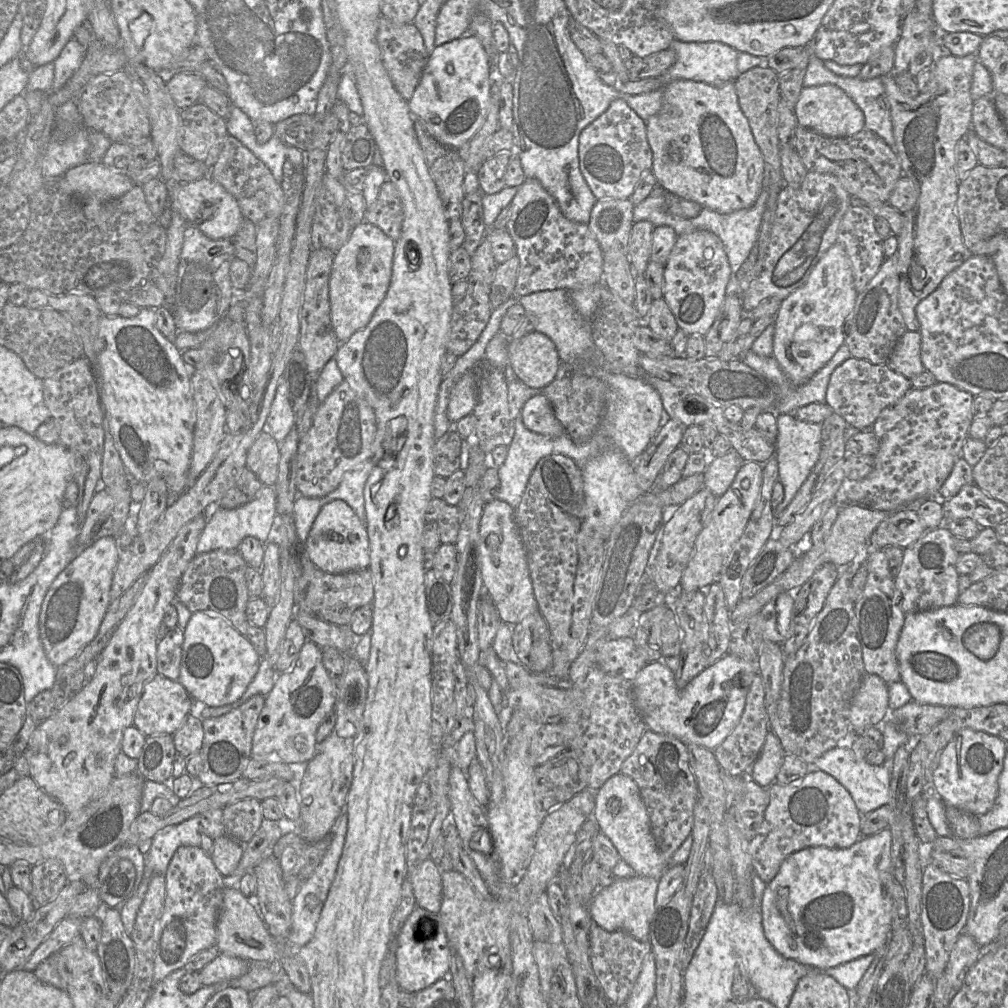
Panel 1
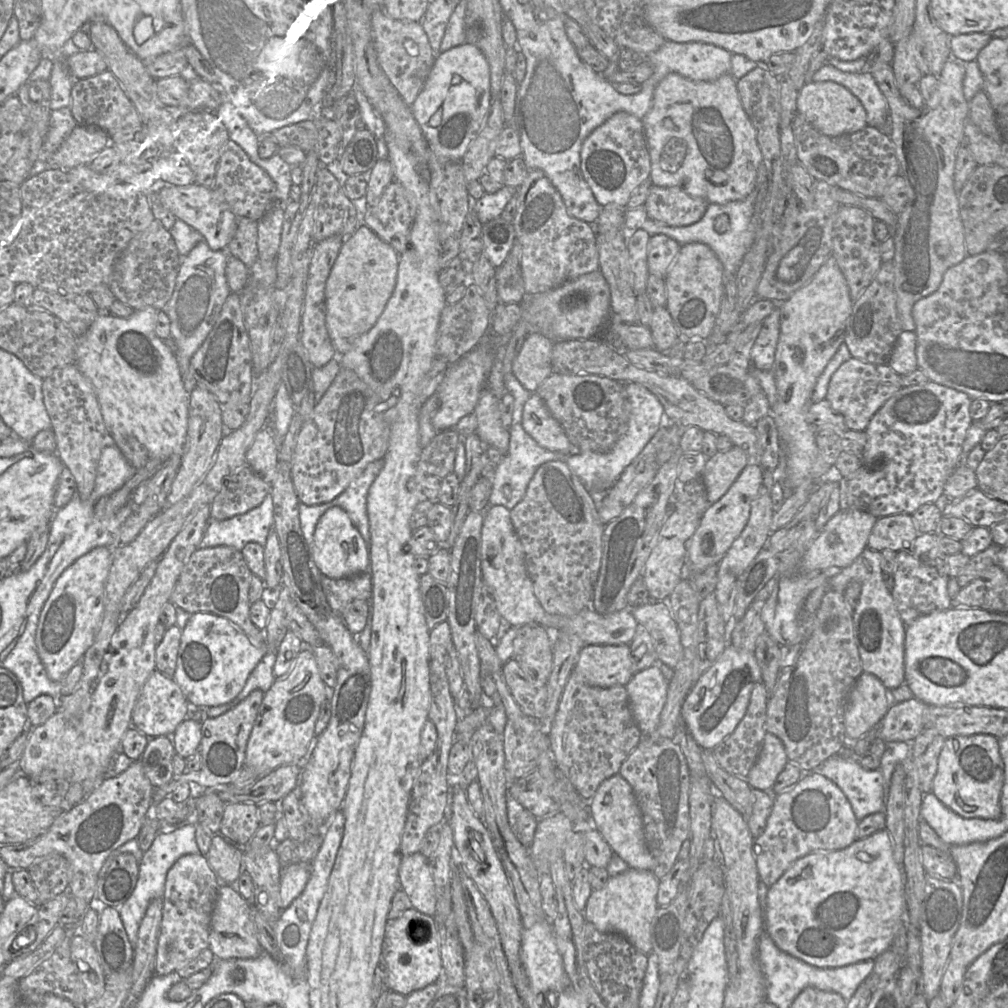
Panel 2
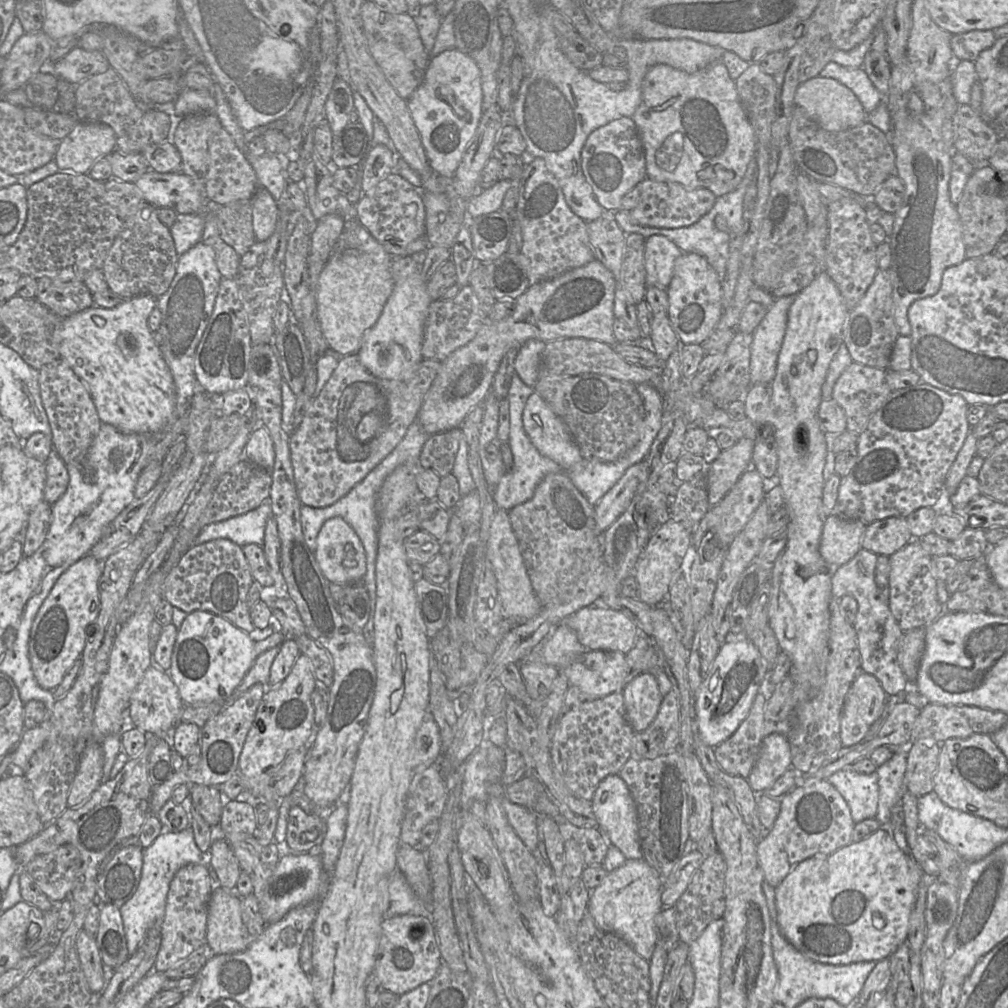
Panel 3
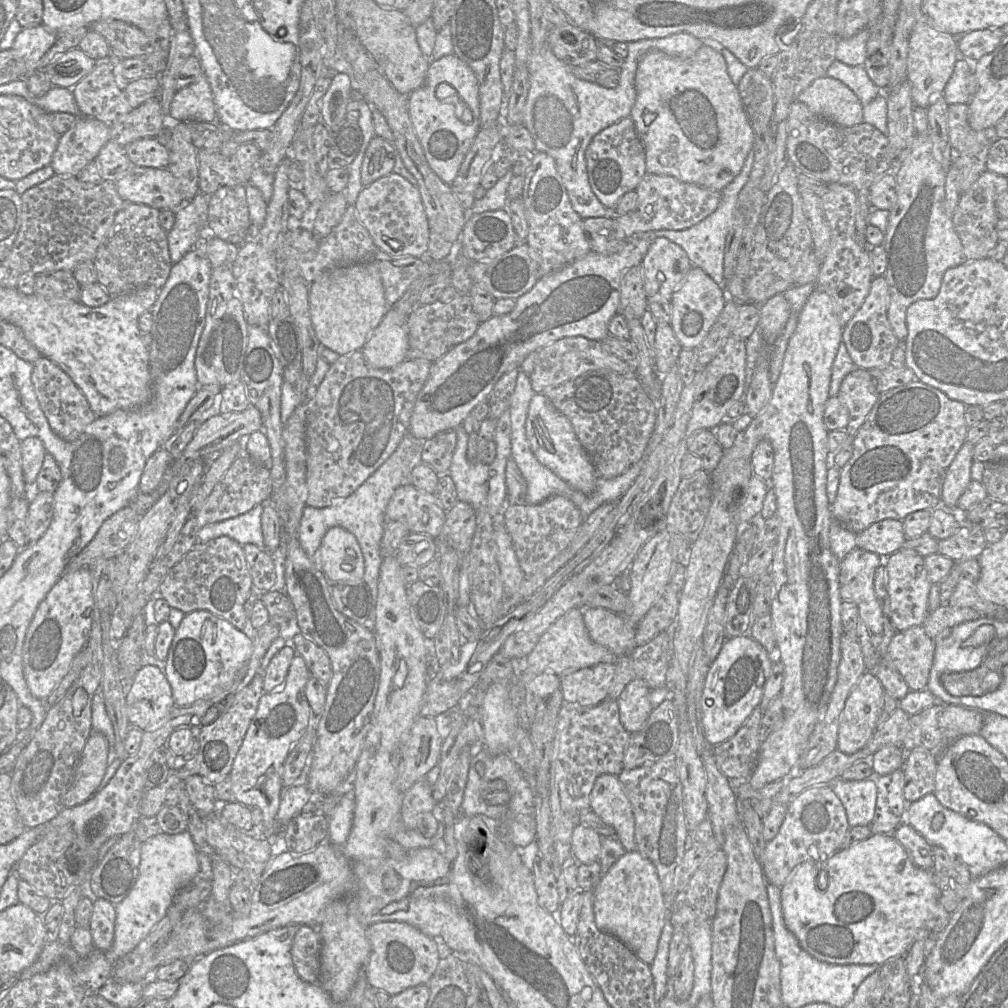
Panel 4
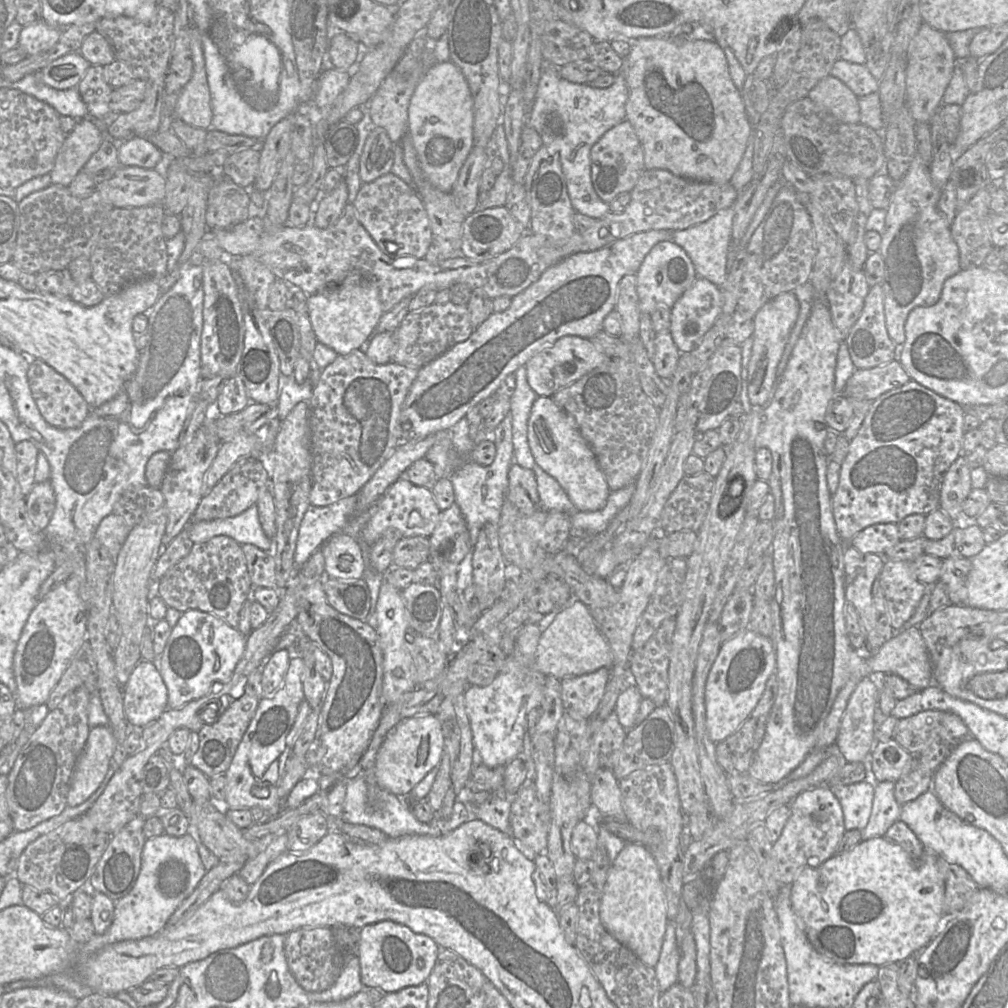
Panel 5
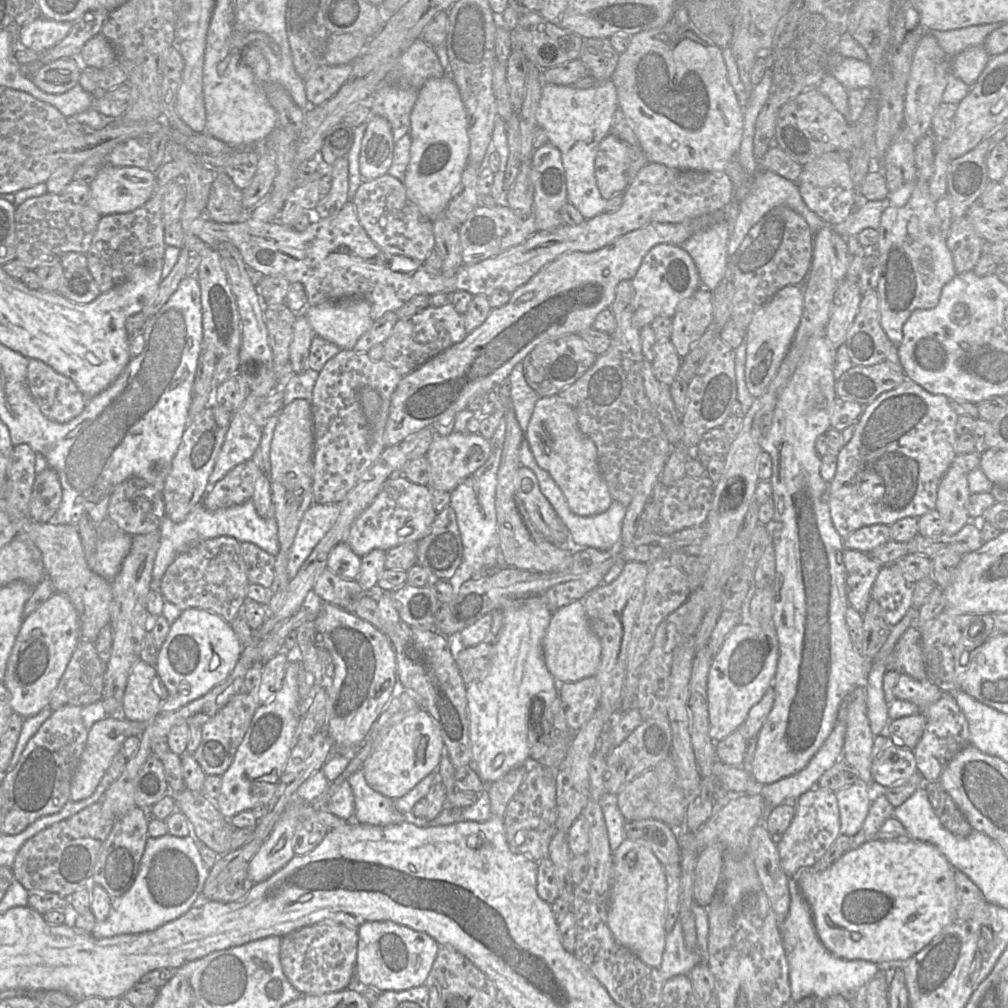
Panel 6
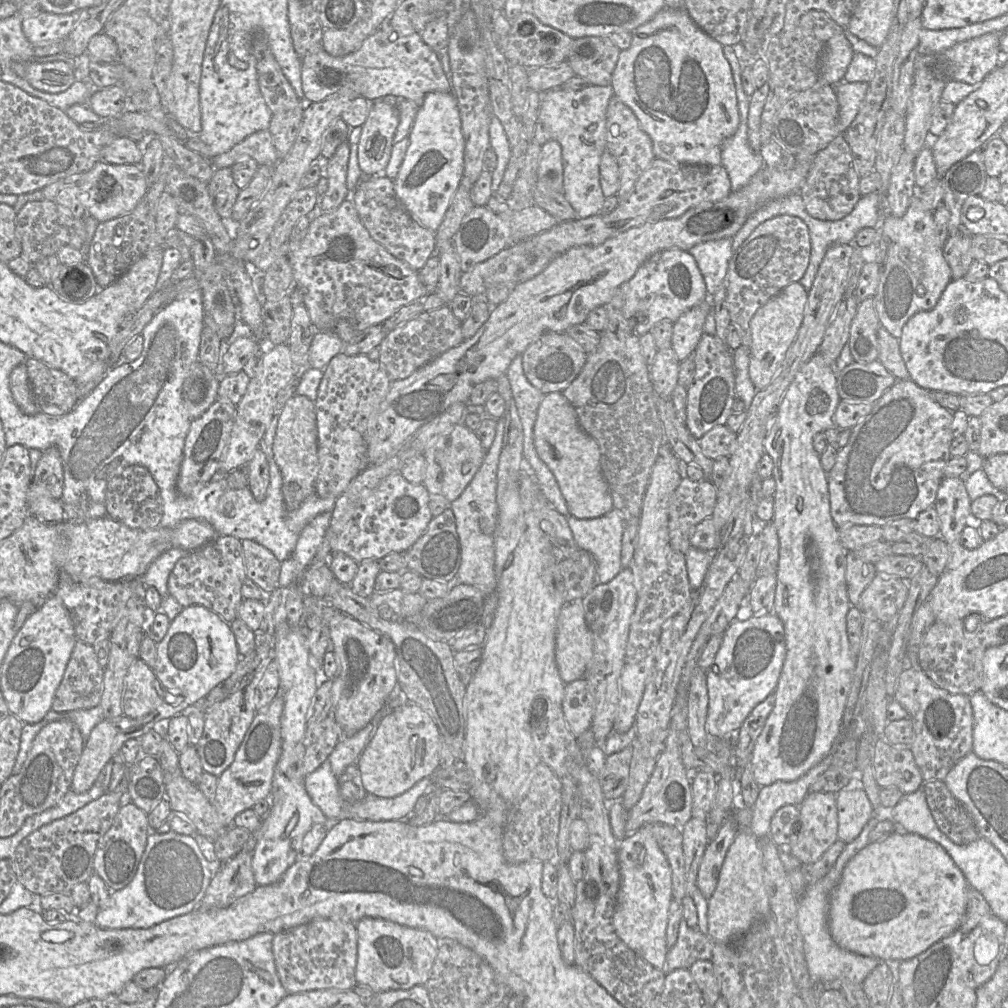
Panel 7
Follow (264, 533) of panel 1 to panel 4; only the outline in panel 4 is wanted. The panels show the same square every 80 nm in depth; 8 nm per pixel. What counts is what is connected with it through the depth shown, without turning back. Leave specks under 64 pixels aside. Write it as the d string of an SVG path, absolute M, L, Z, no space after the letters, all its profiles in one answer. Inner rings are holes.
M261 504L245 514L221 522L207 524L197 533L196 543L206 543L220 536L227 536L240 545L253 544L259 549L264 548L261 528Z

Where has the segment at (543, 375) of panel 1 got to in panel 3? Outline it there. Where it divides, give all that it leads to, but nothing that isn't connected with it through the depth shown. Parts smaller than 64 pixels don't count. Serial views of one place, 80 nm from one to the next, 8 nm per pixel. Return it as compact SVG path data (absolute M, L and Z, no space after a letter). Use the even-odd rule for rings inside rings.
M530 339L517 349L514 369L519 378L529 387L534 387L540 378L541 358L545 347L545 342Z

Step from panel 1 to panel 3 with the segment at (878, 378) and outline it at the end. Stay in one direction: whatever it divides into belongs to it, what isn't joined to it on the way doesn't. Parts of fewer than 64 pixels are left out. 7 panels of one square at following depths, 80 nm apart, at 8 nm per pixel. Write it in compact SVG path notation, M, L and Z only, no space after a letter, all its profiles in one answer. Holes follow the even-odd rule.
M853 361L839 376L833 388L832 399L845 412L847 420L846 430L857 435L865 430L871 417L892 392L887 383L886 375L887 369L873 368Z

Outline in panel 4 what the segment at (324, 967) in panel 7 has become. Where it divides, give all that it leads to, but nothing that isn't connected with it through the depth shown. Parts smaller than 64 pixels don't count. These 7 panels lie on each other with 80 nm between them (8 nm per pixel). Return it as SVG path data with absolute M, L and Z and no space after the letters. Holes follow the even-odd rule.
M317 926L298 927L291 947L291 957L296 973L305 982L319 982L321 946L322 941Z

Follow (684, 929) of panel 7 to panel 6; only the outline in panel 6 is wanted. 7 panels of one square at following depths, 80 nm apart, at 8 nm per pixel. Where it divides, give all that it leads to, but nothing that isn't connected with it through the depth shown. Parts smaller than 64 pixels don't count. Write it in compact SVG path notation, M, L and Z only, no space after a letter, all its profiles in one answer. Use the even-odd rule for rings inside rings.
M677 920L673 929L666 934L665 949L659 971L665 980L690 971L702 962L698 949L686 947L682 922Z

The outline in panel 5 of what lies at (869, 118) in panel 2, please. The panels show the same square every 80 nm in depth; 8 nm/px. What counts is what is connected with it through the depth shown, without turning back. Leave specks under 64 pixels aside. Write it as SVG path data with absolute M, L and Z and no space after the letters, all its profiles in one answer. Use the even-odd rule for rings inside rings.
M838 58L830 71L858 97L878 92L879 80L874 78L865 64L857 64Z

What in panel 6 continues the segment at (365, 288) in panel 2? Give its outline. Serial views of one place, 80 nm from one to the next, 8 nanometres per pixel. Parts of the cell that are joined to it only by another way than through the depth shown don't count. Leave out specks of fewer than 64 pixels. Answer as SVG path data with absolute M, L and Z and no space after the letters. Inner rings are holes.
M349 298L338 302L325 302L310 306L307 312L307 319L316 335L334 343L342 350L352 350L358 339L374 323L370 316L370 311L370 303L364 298Z

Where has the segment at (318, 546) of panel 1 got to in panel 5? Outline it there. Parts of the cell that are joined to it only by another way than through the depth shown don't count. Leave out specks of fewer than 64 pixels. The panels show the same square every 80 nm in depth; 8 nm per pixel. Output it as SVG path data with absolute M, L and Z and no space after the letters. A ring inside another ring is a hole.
M345 533L331 536L321 547L325 575L336 579L363 578L366 564L359 543Z

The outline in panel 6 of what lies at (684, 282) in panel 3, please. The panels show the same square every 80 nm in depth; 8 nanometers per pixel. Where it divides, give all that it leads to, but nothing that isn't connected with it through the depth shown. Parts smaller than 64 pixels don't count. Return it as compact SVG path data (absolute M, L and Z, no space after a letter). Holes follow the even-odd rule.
M701 286L677 305L671 321L670 341L683 358L713 324L712 291Z

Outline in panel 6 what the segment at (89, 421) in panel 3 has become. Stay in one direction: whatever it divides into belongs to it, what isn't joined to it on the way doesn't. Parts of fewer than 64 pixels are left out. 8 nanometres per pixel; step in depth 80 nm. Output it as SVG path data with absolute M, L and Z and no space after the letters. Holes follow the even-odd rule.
M30 359L27 369L30 393L48 419L66 423L85 408L87 397L69 378L41 360Z

